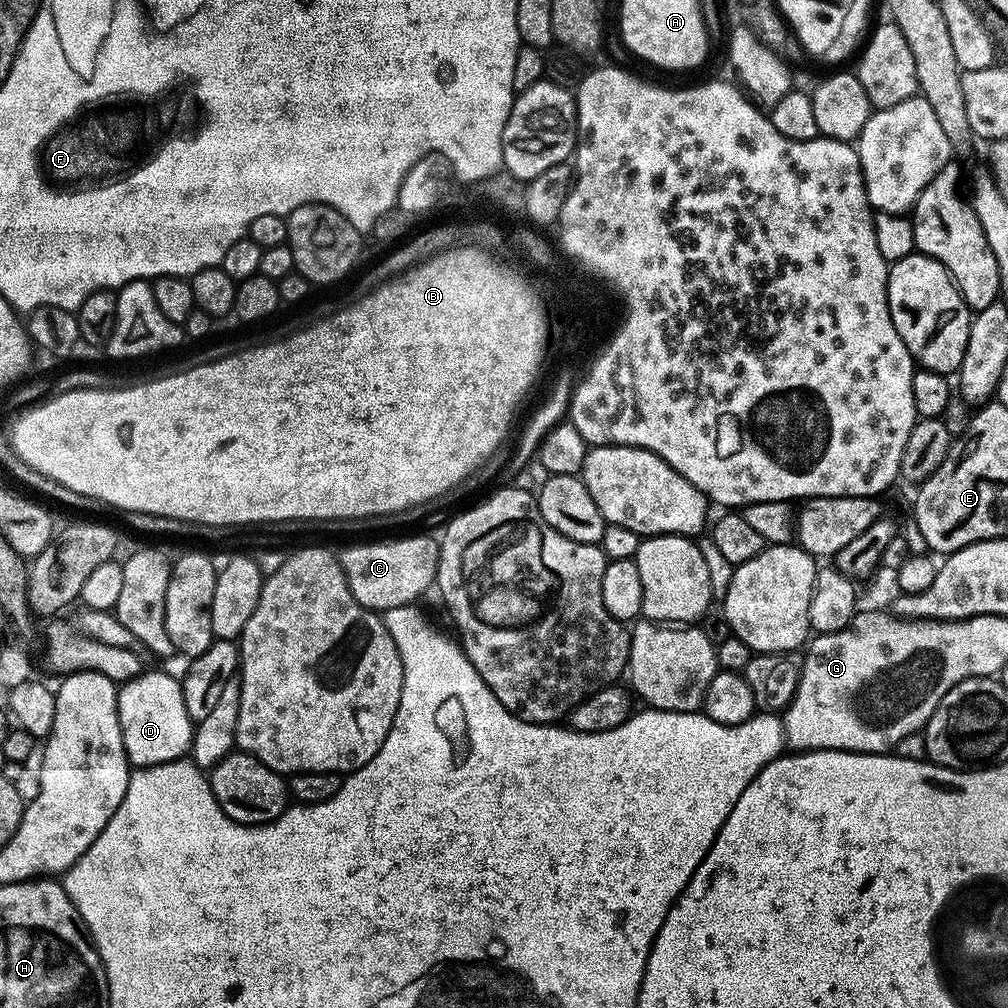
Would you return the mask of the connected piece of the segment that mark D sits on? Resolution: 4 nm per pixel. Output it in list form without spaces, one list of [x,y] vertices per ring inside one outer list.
[[[141,671],[139,676],[119,685],[116,694],[116,709],[120,712],[120,726],[124,729],[124,749],[129,765],[133,769],[149,768],[155,764],[165,764],[179,760],[192,747],[194,722],[186,710],[184,689],[181,681],[168,672]]]

